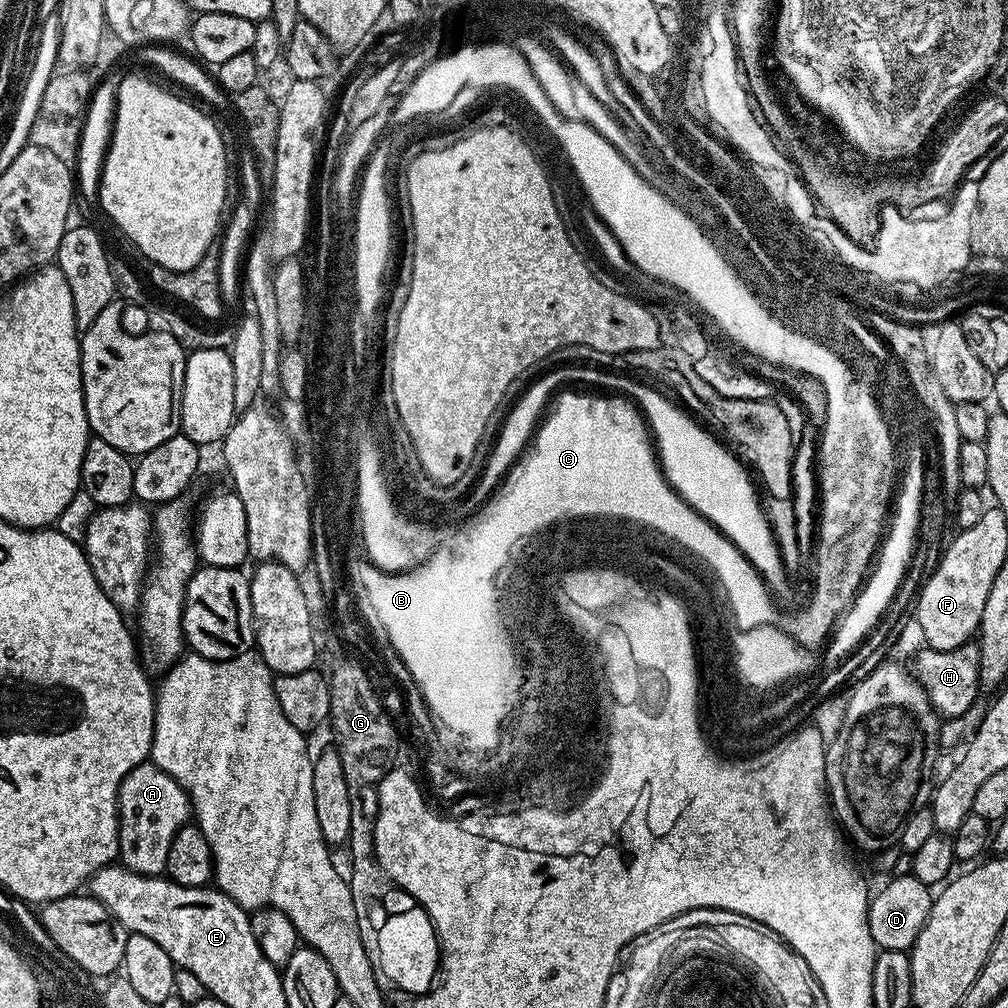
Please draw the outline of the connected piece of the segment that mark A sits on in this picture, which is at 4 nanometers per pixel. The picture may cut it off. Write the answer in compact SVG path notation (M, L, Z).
M145 762L134 766L126 778L122 778L122 786L118 790L118 806L120 807L120 854L119 863L140 876L158 876L168 867L170 842L174 842L174 834L193 819L192 803L156 764Z

